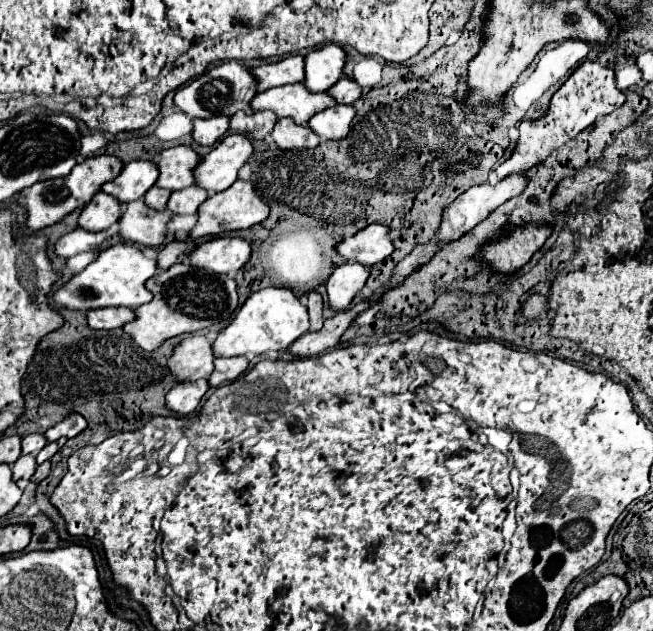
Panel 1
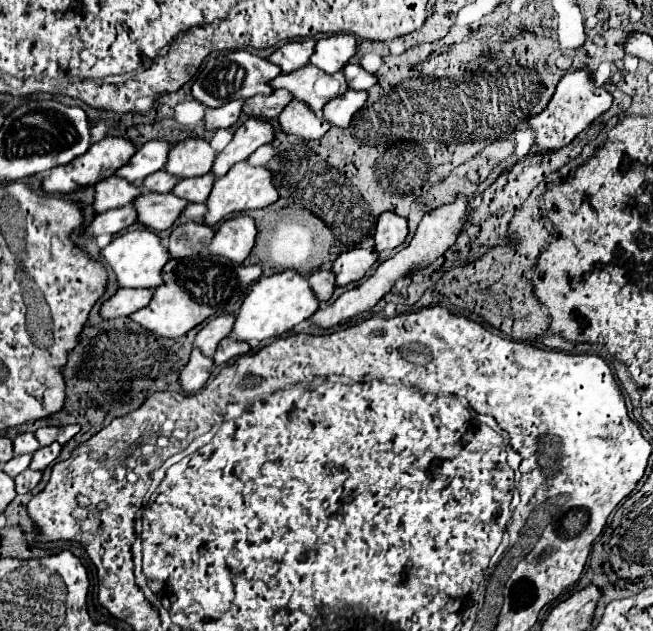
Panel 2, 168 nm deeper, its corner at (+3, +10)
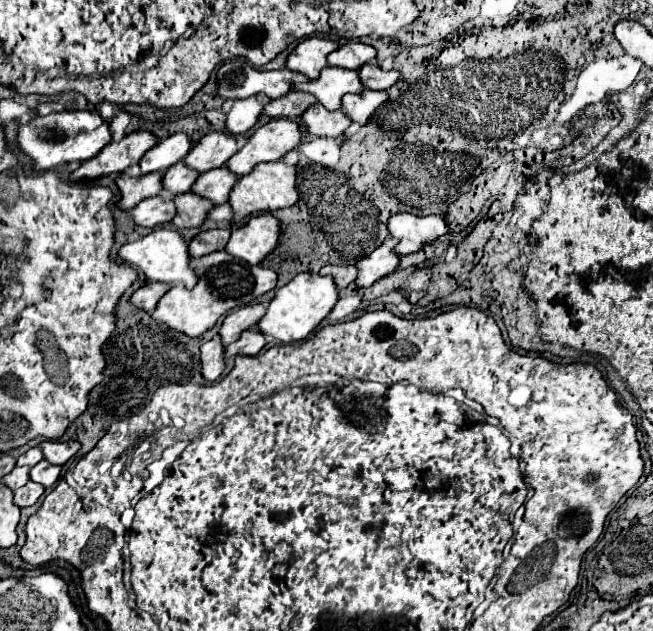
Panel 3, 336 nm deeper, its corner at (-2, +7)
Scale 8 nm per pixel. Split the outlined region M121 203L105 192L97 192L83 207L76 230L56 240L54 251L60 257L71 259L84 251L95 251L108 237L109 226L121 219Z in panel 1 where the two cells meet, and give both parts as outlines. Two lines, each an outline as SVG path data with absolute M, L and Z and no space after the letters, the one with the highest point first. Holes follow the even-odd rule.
M97 192L91 202L83 207L78 218L78 228L92 232L108 230L121 219L121 203L105 192Z
M77 227L76 230L64 234L56 240L54 251L60 257L71 259L72 256L80 254L80 252L97 250L107 237L107 230L92 232Z

